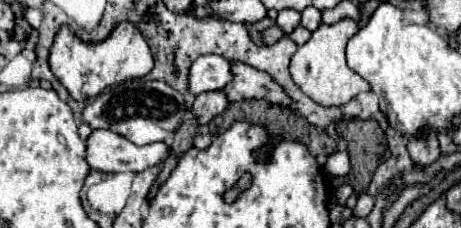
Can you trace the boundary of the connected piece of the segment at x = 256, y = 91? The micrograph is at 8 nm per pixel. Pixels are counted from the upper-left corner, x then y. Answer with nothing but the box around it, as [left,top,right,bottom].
[222,62,292,106]

